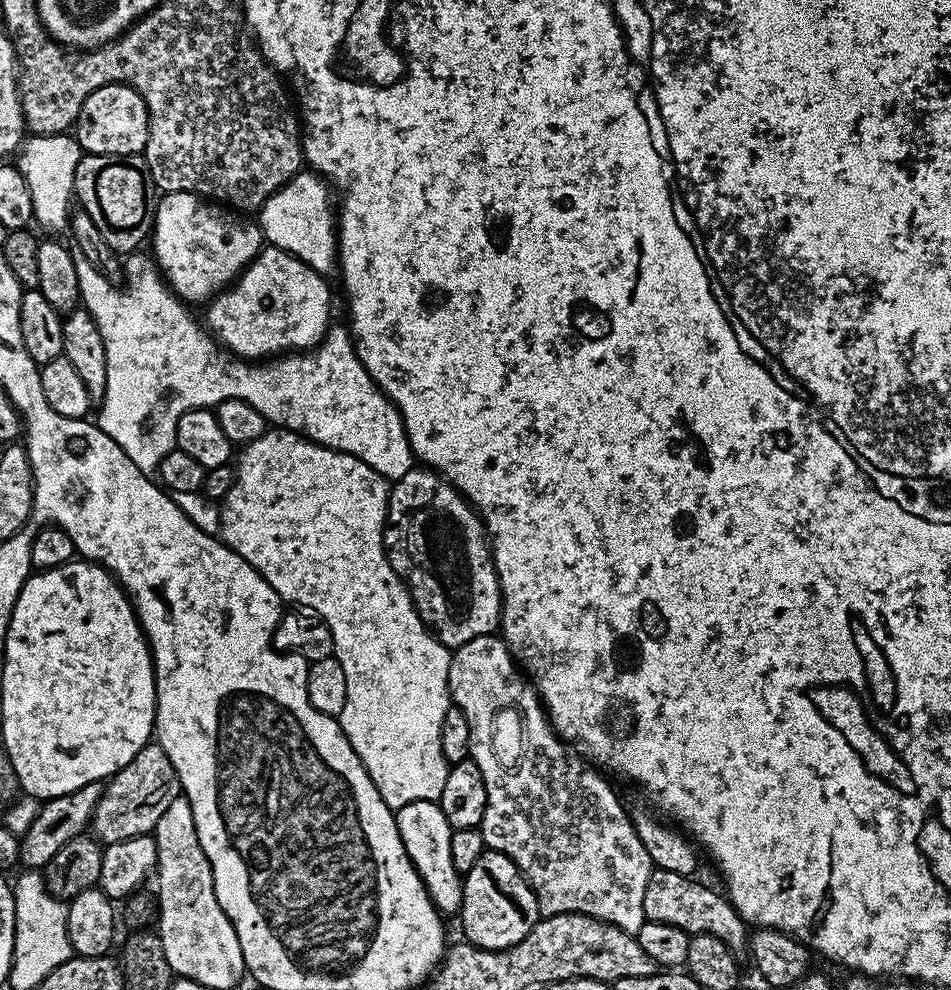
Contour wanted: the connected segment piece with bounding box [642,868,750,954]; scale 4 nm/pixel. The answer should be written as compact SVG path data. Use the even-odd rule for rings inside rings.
M656 868L646 882L646 898L642 898L645 921L653 920L688 933L689 937L710 934L722 938L731 952L740 954L747 949L750 935L749 925L740 917L738 910L728 901L727 895L715 892L704 884L699 884L692 876L674 874L665 868Z

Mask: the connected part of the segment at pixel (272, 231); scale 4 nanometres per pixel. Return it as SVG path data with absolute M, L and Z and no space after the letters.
M311 170L297 172L293 180L286 182L259 208L258 216L260 231L271 247L297 256L306 262L306 266L321 274L328 274L331 268L333 271L337 267L338 220L334 215L334 196L329 185L317 173Z

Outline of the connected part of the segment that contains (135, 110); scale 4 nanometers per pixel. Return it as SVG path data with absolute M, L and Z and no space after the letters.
M107 84L102 86L98 90L94 90L86 98L86 102L82 102L82 110L78 114L74 125L74 137L77 143L80 144L80 147L83 148L83 151L89 156L135 156L137 154L143 153L146 142L148 141L148 111L146 106L142 102L142 98L129 84Z

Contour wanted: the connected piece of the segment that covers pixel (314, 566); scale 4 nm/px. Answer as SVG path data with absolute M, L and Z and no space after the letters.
M278 427L263 432L261 436L254 438L254 442L243 445L235 457L234 467L236 470L234 484L230 486L230 490L219 505L219 539L223 540L225 546L232 552L237 552L242 559L250 562L253 570L280 595L281 601L288 603L289 600L292 603L289 605L315 612L326 622L326 626L330 626L332 651L342 670L346 670L346 706L342 706L342 714L338 717L340 728L346 734L350 746L354 746L358 758L364 763L364 768L370 774L378 794L382 794L382 802L386 802L388 808L395 810L410 802L439 801L442 786L446 786L446 774L450 767L440 749L440 739L442 718L450 706L448 671L452 652L432 635L428 625L418 614L407 586L400 581L398 574L390 566L388 553L384 551L384 519L388 517L389 481L374 470L370 470L366 462L350 454L315 444L307 436L301 436L298 432L287 432L286 429Z

